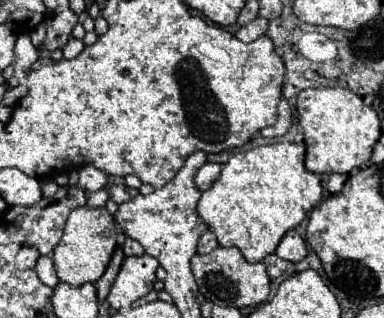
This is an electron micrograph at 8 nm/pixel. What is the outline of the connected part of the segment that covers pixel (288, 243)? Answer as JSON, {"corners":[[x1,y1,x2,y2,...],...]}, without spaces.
{"corners":[[291,229,285,233,285,237,281,239,275,253,277,253,277,257,281,257,285,261,297,263,307,256,307,243,295,229]]}

